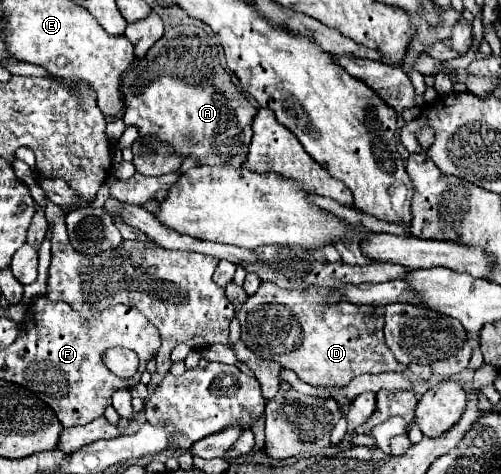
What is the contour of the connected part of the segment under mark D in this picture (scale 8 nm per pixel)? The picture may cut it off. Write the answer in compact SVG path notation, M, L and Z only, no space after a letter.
M271 281L261 283L259 291L249 295L235 313L241 323L243 343L259 357L273 359L281 367L295 371L301 381L321 387L345 387L363 373L405 369L385 345L379 307L355 305L347 299L327 303L329 297L331 287L311 285L305 289L281 289Z

